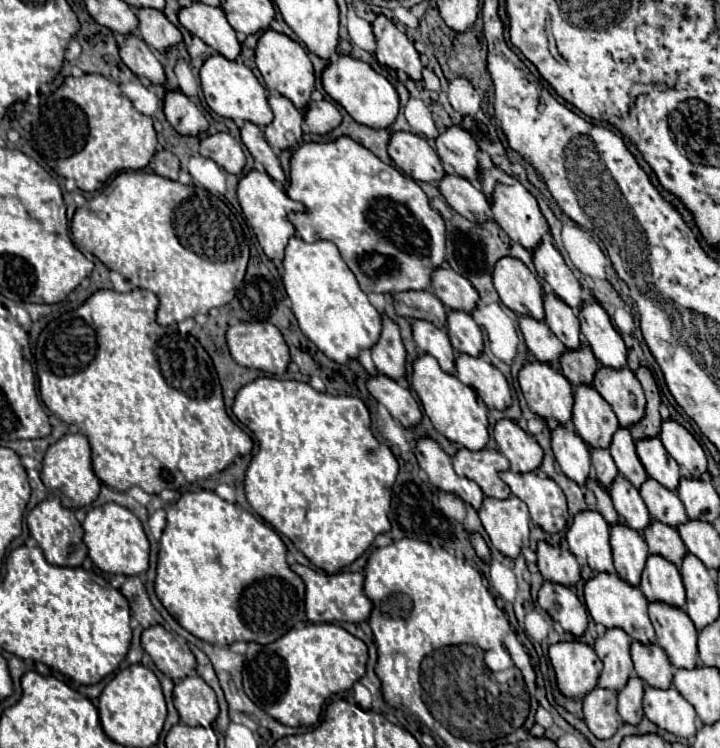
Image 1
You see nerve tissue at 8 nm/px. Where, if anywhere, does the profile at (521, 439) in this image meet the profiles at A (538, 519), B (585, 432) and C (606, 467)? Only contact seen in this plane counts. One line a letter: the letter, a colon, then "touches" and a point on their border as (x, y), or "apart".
A: touches (521, 472)
B: apart
C: apart

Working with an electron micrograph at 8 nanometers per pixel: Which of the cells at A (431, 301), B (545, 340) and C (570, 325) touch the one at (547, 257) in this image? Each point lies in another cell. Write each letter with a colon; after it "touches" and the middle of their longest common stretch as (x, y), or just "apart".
A: apart
B: apart
C: touches (562, 300)

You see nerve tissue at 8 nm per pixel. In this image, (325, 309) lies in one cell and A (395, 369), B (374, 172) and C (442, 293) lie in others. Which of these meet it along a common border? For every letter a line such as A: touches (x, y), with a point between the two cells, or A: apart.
A: touches (380, 332)
B: touches (341, 258)
C: apart

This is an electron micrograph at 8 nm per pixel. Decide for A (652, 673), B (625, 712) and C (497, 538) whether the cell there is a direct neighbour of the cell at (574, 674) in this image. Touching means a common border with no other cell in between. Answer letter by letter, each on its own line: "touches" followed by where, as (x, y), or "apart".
A: apart
B: apart
C: apart

